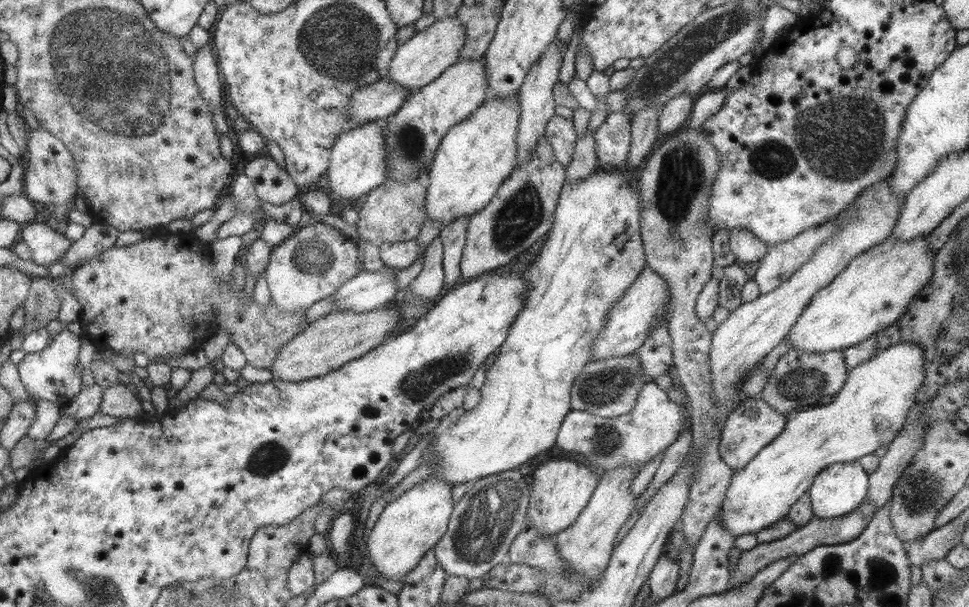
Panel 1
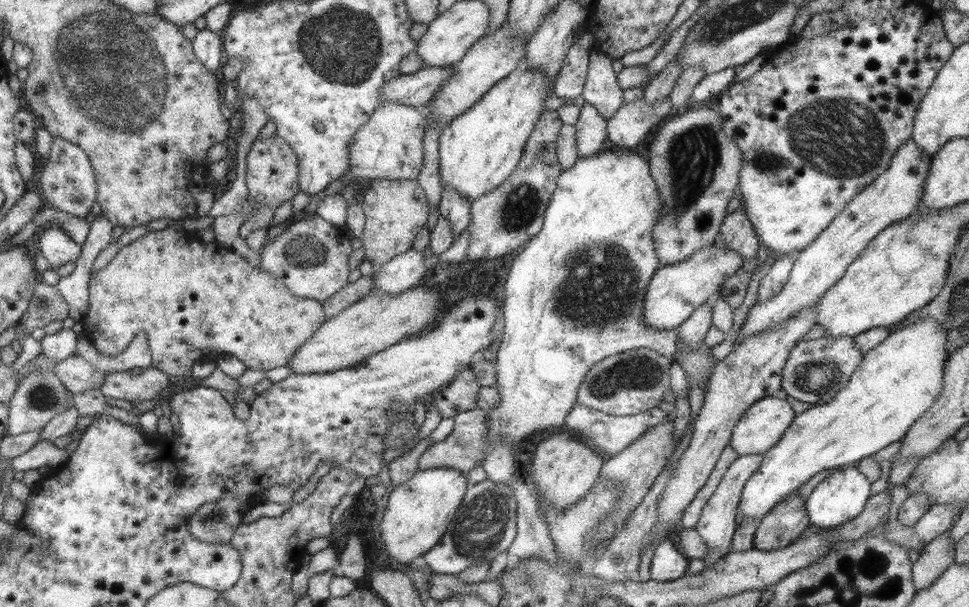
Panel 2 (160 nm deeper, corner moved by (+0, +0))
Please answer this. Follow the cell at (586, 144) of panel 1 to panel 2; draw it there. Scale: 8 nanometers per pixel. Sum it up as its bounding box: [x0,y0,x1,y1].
[575,102,607,157]

